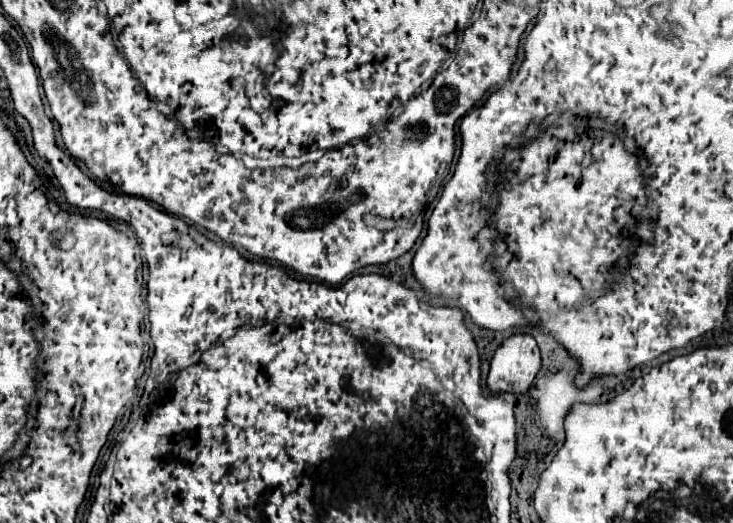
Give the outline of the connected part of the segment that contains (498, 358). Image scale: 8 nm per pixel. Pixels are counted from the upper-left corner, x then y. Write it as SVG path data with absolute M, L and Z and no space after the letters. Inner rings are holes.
M512 334L496 348L488 388L492 392L516 392L522 394L530 388L540 370L540 348L530 334Z

